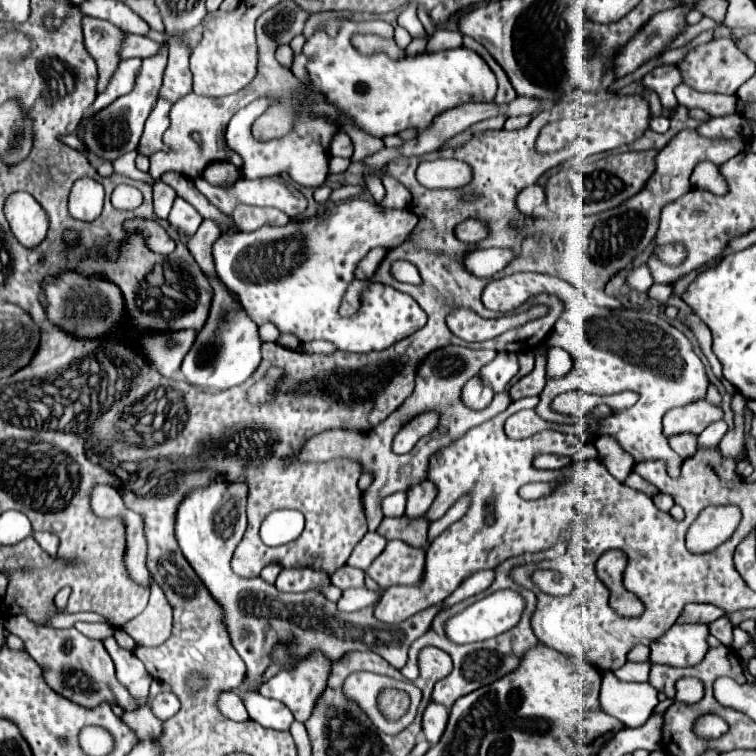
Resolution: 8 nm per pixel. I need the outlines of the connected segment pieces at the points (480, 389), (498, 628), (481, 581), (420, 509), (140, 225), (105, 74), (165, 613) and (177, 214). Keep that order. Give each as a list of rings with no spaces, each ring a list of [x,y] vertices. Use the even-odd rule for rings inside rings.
[[[474,376],[462,388],[462,400],[466,402],[468,408],[474,408],[474,410],[486,408],[492,402],[492,398],[494,398],[494,390],[480,376]]]
[[[498,590],[498,592],[494,592],[494,594],[486,596],[486,598],[470,604],[468,608],[464,608],[454,618],[450,618],[444,624],[444,630],[446,630],[448,640],[452,640],[454,644],[470,644],[470,642],[494,638],[494,636],[514,628],[518,624],[520,616],[522,616],[524,608],[526,608],[526,602],[516,590]]]
[[[478,570],[478,572],[474,572],[472,576],[468,576],[468,578],[452,592],[450,598],[446,598],[444,608],[452,606],[452,604],[456,604],[456,602],[462,602],[462,600],[466,600],[466,598],[470,598],[470,596],[474,596],[474,594],[478,594],[478,592],[484,592],[492,582],[494,582],[494,572],[492,572],[492,570]]]
[[[424,480],[422,484],[414,484],[406,490],[406,496],[408,496],[408,502],[406,502],[406,516],[422,516],[430,504],[434,502],[436,498],[436,486],[428,480]]]
[[[128,220],[124,226],[128,232],[140,230],[146,236],[148,248],[152,248],[158,254],[170,254],[174,250],[174,240],[166,234],[166,230],[150,220]]]
[[[84,16],[84,32],[86,32],[86,48],[90,56],[98,64],[98,92],[102,94],[114,74],[114,70],[120,64],[118,48],[122,46],[122,40],[126,40],[126,32],[116,28],[114,24],[106,20],[96,20],[90,16]]]
[[[157,583],[152,585],[152,594],[146,610],[126,624],[126,632],[137,645],[158,646],[170,636],[172,608],[163,590]]]
[[[180,196],[174,200],[172,212],[168,216],[168,222],[178,228],[178,232],[182,232],[182,236],[188,240],[190,236],[194,236],[194,232],[198,230],[202,216],[196,212],[196,208],[192,204],[188,204],[186,200],[182,200]]]

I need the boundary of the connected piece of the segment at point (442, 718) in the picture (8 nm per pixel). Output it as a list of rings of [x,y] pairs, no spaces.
[[[430,702],[428,708],[424,710],[424,720],[422,720],[422,732],[426,740],[430,742],[430,746],[438,744],[446,724],[448,724],[448,710],[442,704]]]

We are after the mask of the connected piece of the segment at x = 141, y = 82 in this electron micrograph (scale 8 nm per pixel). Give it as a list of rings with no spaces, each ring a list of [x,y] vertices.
[[[166,56],[144,58],[140,74],[136,78],[136,88],[130,94],[116,98],[110,106],[106,106],[100,112],[94,112],[92,116],[86,118],[80,138],[86,146],[88,156],[98,156],[102,160],[112,162],[112,160],[120,158],[122,154],[132,152],[136,148],[136,142],[140,142],[140,136],[144,130],[144,122],[146,122],[148,114],[152,112],[152,108],[158,100],[164,68],[166,68]]]

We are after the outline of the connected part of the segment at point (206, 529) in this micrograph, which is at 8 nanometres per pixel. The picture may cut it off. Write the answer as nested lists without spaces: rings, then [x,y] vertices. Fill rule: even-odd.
[[[220,480],[220,482],[210,482],[204,488],[192,488],[182,498],[182,502],[176,510],[174,536],[178,540],[178,546],[184,554],[184,558],[190,562],[190,566],[202,578],[202,582],[206,584],[210,594],[220,602],[220,606],[224,610],[224,618],[226,618],[226,628],[230,632],[230,640],[232,640],[234,648],[238,650],[238,654],[242,656],[242,660],[246,662],[248,682],[250,682],[250,678],[258,678],[270,666],[270,652],[274,652],[274,644],[284,644],[286,648],[290,648],[290,652],[294,652],[294,668],[314,650],[320,650],[328,660],[334,660],[334,662],[352,650],[372,650],[372,652],[380,654],[386,662],[390,662],[394,668],[398,668],[398,670],[404,668],[404,664],[408,660],[408,648],[412,644],[412,634],[416,640],[428,632],[434,616],[442,608],[442,602],[438,606],[430,606],[430,608],[414,614],[414,618],[408,620],[410,624],[406,622],[402,626],[390,626],[390,624],[378,622],[372,614],[372,608],[364,608],[364,610],[348,614],[348,612],[340,612],[338,606],[334,602],[326,600],[320,592],[284,594],[284,592],[278,592],[278,588],[274,584],[268,584],[262,578],[242,578],[232,572],[230,560],[232,560],[236,544],[242,540],[246,526],[248,526],[246,504],[248,504],[248,484],[246,482]]]

